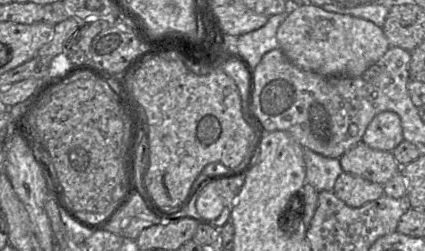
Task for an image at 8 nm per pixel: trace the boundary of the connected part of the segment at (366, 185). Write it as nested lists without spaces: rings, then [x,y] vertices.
[[[343,172],[337,178],[333,192],[346,205],[353,208],[359,208],[385,194],[383,185],[347,172]]]

